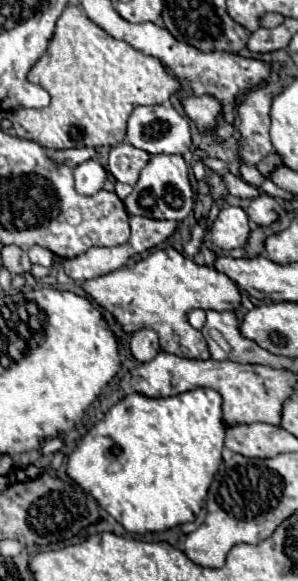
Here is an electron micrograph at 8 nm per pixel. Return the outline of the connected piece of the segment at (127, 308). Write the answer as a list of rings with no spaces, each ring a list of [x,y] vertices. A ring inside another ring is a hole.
[[[158,249],[140,263],[86,279],[84,291],[120,323],[124,333],[142,327],[154,329],[160,335],[162,351],[188,359],[208,359],[210,353],[202,333],[186,321],[186,313],[192,309],[236,311],[240,307],[240,291],[230,277],[214,267],[196,265],[176,249]]]

